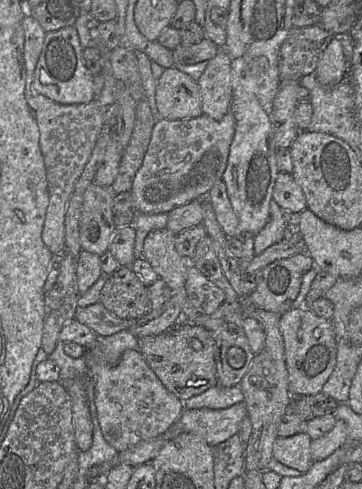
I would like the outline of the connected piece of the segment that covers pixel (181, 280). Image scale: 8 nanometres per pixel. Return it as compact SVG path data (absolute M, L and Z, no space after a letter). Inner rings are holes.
M166 228L151 231L144 240L141 253L172 292L184 288L190 265L175 249L176 235Z

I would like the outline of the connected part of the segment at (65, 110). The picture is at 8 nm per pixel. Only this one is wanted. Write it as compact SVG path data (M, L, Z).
M27 12L24 30L25 99L39 127L39 146L43 155L49 202L42 229L42 240L52 253L65 252L65 214L75 183L89 160L100 135L107 128L110 109L100 107L95 99L88 103L60 104L38 93L32 86L34 70L43 47L46 32Z

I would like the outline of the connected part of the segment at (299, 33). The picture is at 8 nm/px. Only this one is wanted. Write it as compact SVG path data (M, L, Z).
M318 25L292 27L279 51L281 81L299 81L314 73L322 53L333 38Z

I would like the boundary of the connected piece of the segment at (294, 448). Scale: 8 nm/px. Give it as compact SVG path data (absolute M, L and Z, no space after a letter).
M306 431L289 437L278 437L273 444L273 458L285 466L305 473L313 463L311 442L312 439Z

